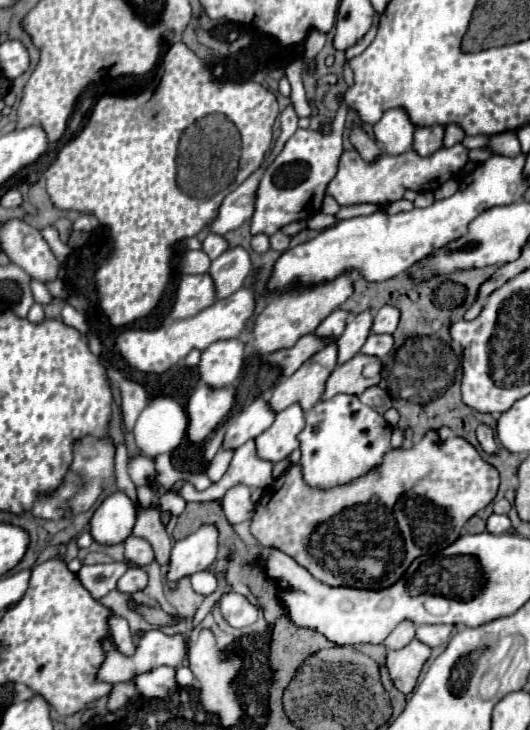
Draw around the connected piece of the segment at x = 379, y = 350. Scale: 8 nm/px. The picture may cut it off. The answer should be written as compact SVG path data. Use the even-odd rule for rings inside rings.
M370 334L366 344L362 346L362 354L370 354L370 356L386 356L394 346L394 338L392 334Z

